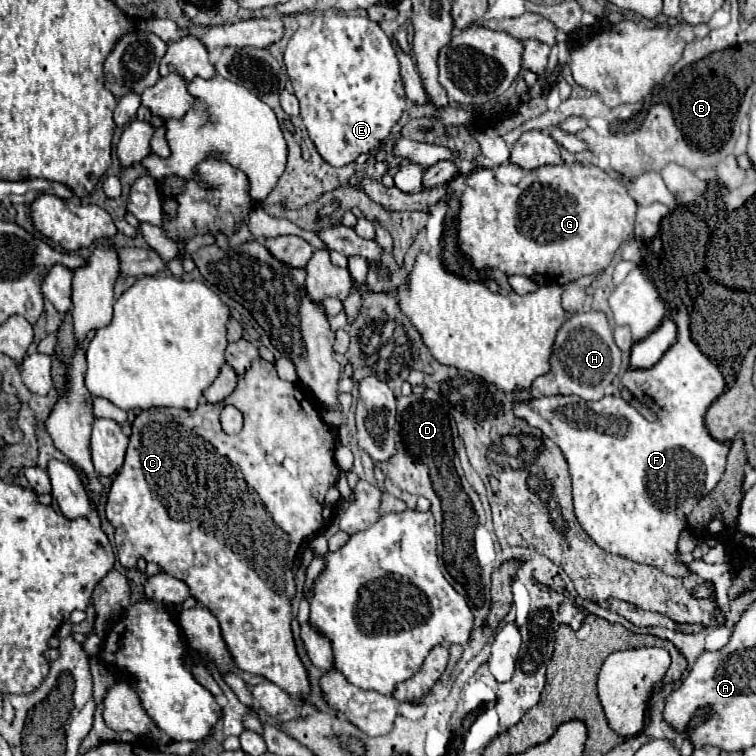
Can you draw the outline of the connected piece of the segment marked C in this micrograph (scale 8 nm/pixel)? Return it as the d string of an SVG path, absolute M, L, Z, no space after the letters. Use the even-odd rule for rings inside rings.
M256 358L252 362L252 366L244 374L238 376L236 390L224 402L218 402L218 404L204 402L196 410L178 410L178 408L148 408L148 410L142 410L136 416L136 420L132 422L132 436L130 436L130 444L126 448L124 466L122 466L122 470L118 472L118 476L114 478L112 486L110 486L108 504L106 504L106 518L116 528L116 548L118 548L120 564L124 568L134 568L136 560L140 556L144 556L148 562L156 562L164 572L168 572L174 578L186 582L188 588L190 588L190 594L194 596L194 600L198 604L206 606L218 618L220 628L222 628L222 638L224 638L236 666L244 672L264 676L266 680L278 684L282 690L286 690L288 694L292 694L298 700L302 698L302 694L306 694L310 690L310 684L308 684L306 670L304 670L304 666L302 666L302 662L296 654L296 644L294 644L294 638L292 638L292 632L290 632L290 620L292 620L290 600L296 594L292 562L294 562L294 556L296 556L300 544L324 526L324 520L322 520L324 496L326 496L328 488L336 484L338 474L340 474L340 470L336 466L336 460L334 460L334 450L336 450L334 434L330 432L328 424L322 420L322 416L320 416L318 408L314 406L314 402L310 400L310 396L306 396L306 392L298 384L280 380L278 374L276 374L274 364L270 364L262 358ZM224 404L232 404L244 414L244 428L238 436L228 436L220 428L218 416L220 416L220 408Z

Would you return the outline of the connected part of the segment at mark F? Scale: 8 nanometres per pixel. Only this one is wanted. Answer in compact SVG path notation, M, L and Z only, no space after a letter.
M680 310L674 317L676 342L664 352L660 362L654 368L630 368L622 378L622 384L634 398L646 402L656 412L658 422L648 422L622 396L604 396L598 402L584 402L582 398L562 394L538 396L514 402L514 414L530 426L540 428L562 450L570 468L576 518L600 548L640 564L656 566L664 570L664 574L684 578L690 576L692 570L682 562L678 552L680 532L686 528L684 522L702 492L710 492L718 484L726 466L728 444L714 440L704 426L706 408L724 392L726 382L720 370L692 342L688 312Z

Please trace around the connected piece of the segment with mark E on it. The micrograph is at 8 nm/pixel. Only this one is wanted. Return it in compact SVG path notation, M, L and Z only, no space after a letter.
M346 14L314 16L306 28L298 28L298 32L290 38L284 52L284 62L294 94L300 102L300 116L308 136L330 166L346 166L360 154L376 150L378 144L386 140L392 126L398 122L406 108L406 92L400 80L398 58L392 40L376 22L368 18Z

